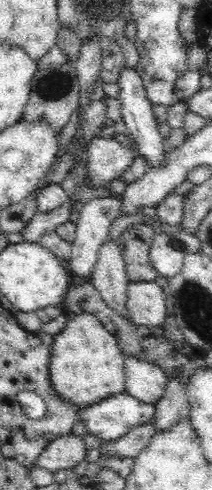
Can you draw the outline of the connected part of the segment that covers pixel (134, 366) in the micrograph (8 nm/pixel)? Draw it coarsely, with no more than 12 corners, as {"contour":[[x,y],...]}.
{"contour":[[125,356],[126,393],[156,403],[168,384],[157,365]]}

